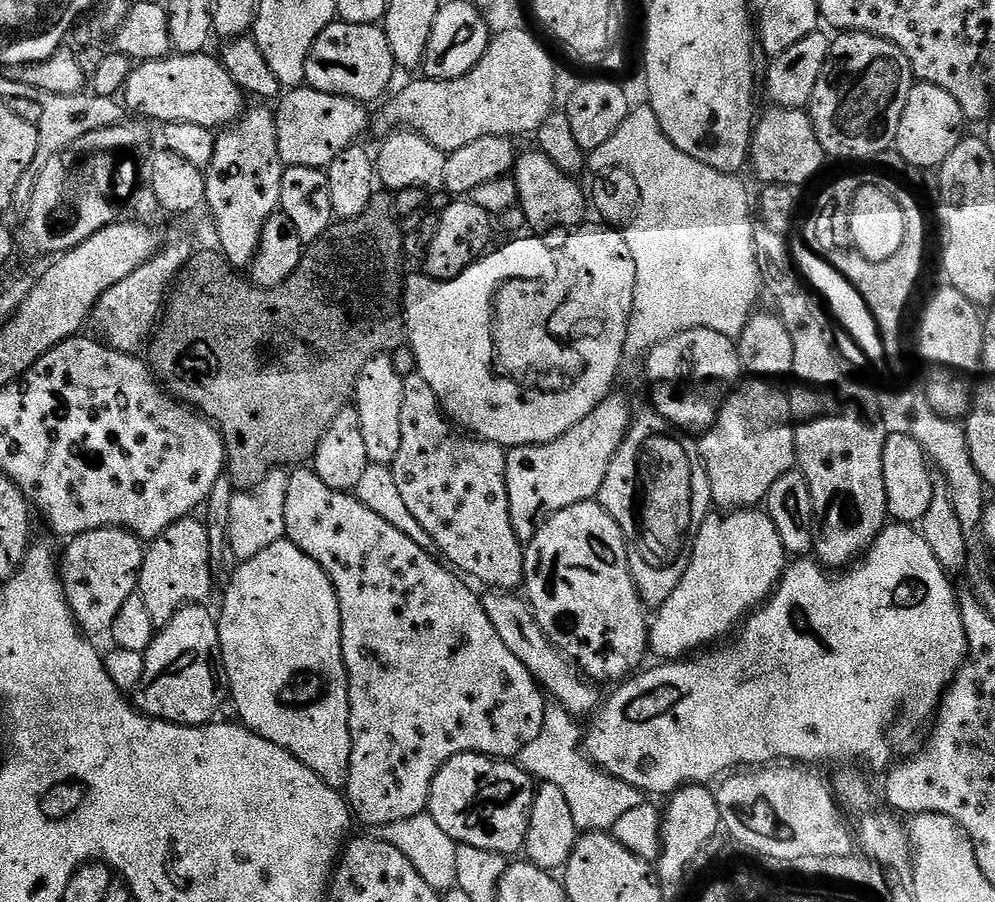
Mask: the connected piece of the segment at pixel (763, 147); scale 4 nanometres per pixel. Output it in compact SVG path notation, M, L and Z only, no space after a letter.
M769 107L764 117L755 121L752 129L750 168L756 171L761 185L787 184L801 186L820 172L826 161L824 147L818 142L812 118L799 108Z

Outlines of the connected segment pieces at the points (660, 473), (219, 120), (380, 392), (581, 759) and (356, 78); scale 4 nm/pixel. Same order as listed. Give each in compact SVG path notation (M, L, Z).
M658 415L633 419L606 470L598 503L622 530L640 601L645 609L661 608L666 598L674 594L674 586L682 582L698 530L713 507L697 441Z
M207 51L194 54L169 54L162 60L145 60L137 63L128 75L122 93L123 103L137 112L145 121L160 120L161 125L170 122L195 122L213 130L223 130L236 123L245 111L246 94L230 78L226 66L219 59L208 56Z
M381 354L370 358L358 374L354 393L354 407L358 422L362 426L362 442L366 446L369 464L387 464L391 466L398 458L398 446L402 446L402 386L404 376L396 369L393 357Z
M545 703L542 730L538 730L538 738L520 752L518 763L537 781L562 790L577 833L608 832L618 818L623 818L629 810L634 810L634 806L641 804L642 793L639 788L606 774L588 759L582 747L582 728L576 724L579 724L577 717L571 716L562 705Z
M334 22L318 34L310 58L306 58L304 78L307 87L314 90L369 102L378 99L391 86L392 75L397 72L396 59L390 54L390 42L386 42L383 27Z

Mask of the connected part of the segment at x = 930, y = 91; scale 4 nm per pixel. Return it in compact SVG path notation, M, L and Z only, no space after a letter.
M923 82L913 83L910 98L906 98L906 110L902 110L902 118L898 122L895 151L900 151L901 158L906 163L913 164L916 170L928 167L939 168L946 158L946 154L950 154L950 150L954 150L954 146L962 139L960 127L965 127L965 124L966 121L958 102L954 102L954 98L950 98L950 94L946 94L946 90L942 90L942 86L934 86Z

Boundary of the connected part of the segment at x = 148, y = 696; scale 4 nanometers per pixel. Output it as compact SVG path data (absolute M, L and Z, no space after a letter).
M189 604L165 628L157 631L156 637L144 653L144 673L142 682L134 693L135 707L146 716L164 720L167 724L199 726L207 724L226 700L226 688L222 683L222 661L220 658L220 625L217 617L207 612L207 607Z

